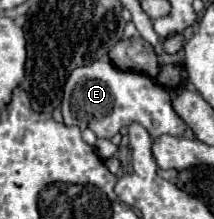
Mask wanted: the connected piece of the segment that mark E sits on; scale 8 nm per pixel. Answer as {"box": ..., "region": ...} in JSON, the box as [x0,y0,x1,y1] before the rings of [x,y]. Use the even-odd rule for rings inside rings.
{"box":[62,63,188,141],"region":[[[92,63],[90,67],[78,67],[72,71],[64,85],[62,115],[66,125],[76,125],[80,129],[92,129],[96,137],[110,139],[120,127],[130,123],[140,123],[150,133],[152,141],[160,135],[184,135],[188,129],[182,117],[172,107],[172,93],[160,87],[146,75],[134,75],[134,71],[118,71],[112,63]]]}

